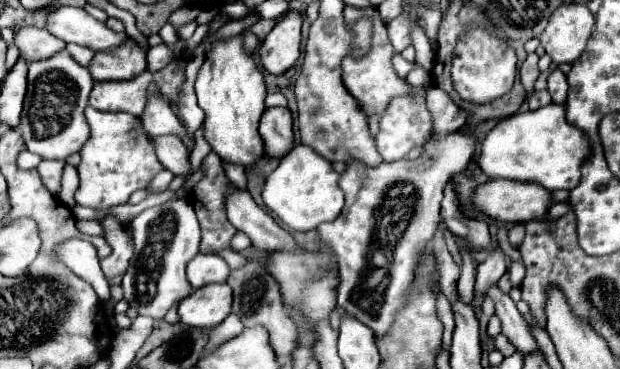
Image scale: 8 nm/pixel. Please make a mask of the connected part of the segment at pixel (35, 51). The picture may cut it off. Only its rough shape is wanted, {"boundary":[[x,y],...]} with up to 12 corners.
{"boundary":[[48,30],[16,32],[20,56],[34,62],[58,54],[64,42]]}

